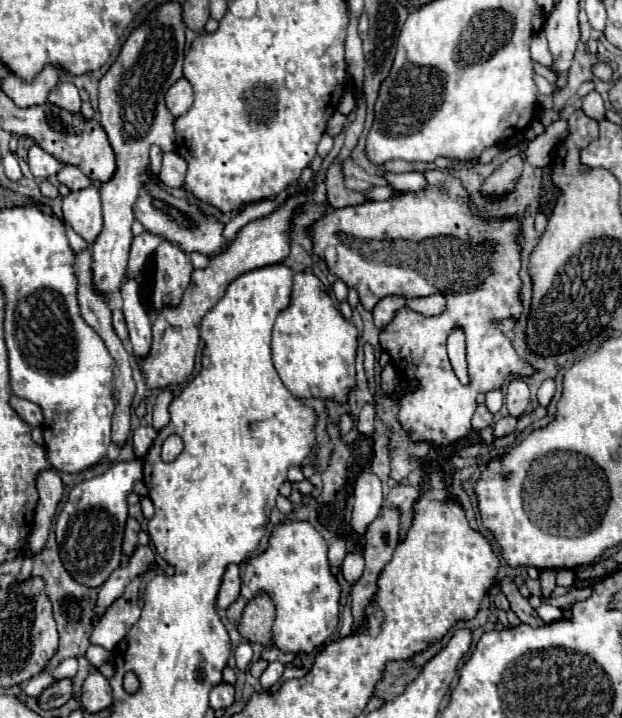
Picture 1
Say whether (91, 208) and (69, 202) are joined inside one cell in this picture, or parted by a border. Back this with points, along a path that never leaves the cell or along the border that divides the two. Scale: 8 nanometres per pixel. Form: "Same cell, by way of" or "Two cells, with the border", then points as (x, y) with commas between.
Same cell, by way of (79, 209)

